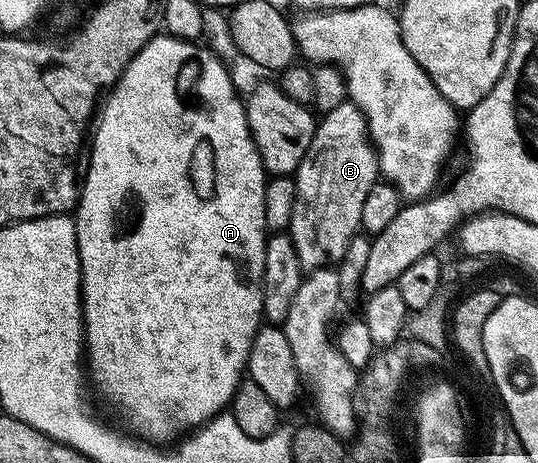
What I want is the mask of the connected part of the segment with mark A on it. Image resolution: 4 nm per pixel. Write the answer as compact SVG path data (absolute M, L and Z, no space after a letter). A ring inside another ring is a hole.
M170 35L157 36L141 47L102 102L89 142L83 194L79 196L73 216L83 276L83 336L89 381L94 388L95 385L99 388L101 396L107 397L109 404L119 405L120 415L127 420L126 428L148 442L167 443L204 425L230 406L240 381L244 380L249 347L253 347L253 339L263 321L263 272L269 236L265 223L265 187L268 180L269 174L261 163L257 143L249 131L244 98L236 93L233 79L219 56L202 43L182 41ZM179 81L191 81L191 89L199 100L196 105L183 101L179 94Z

